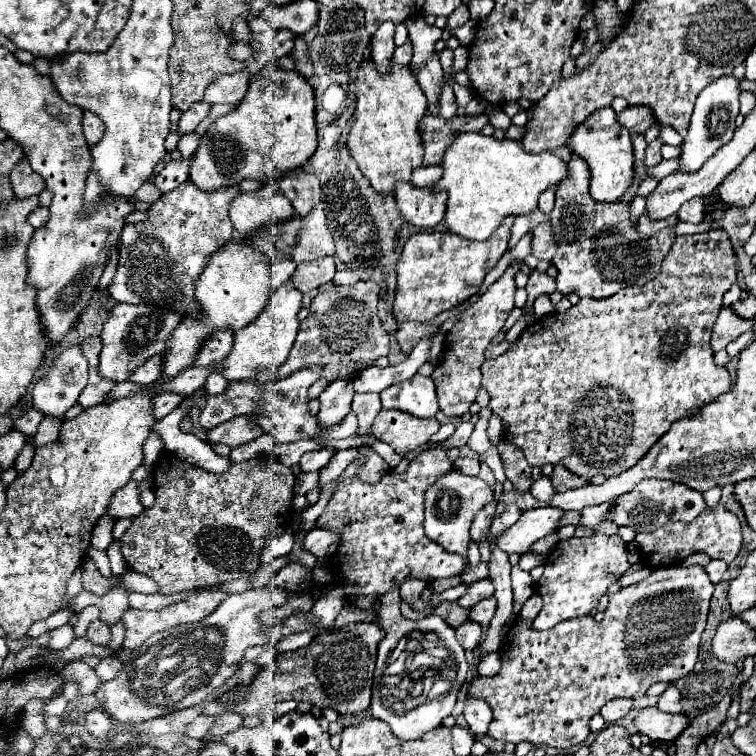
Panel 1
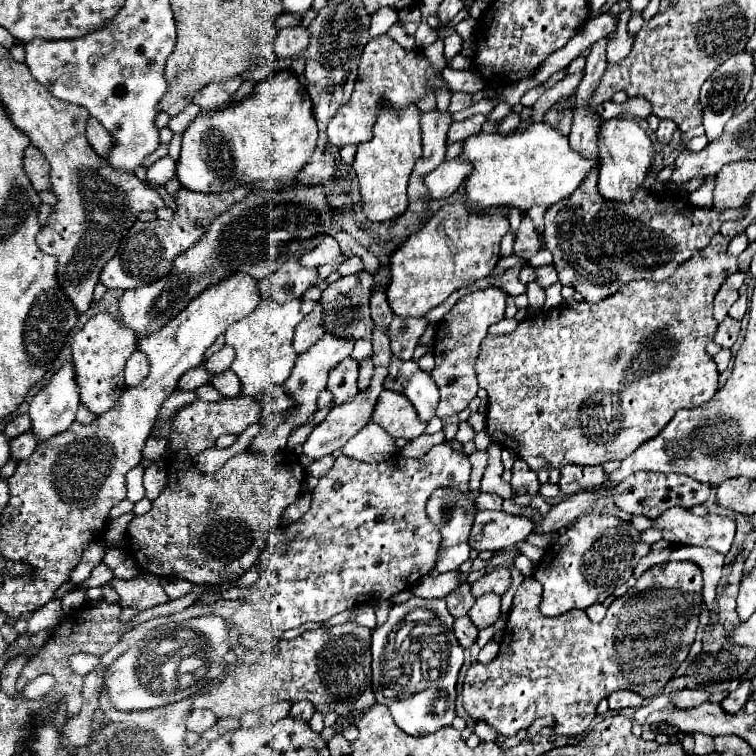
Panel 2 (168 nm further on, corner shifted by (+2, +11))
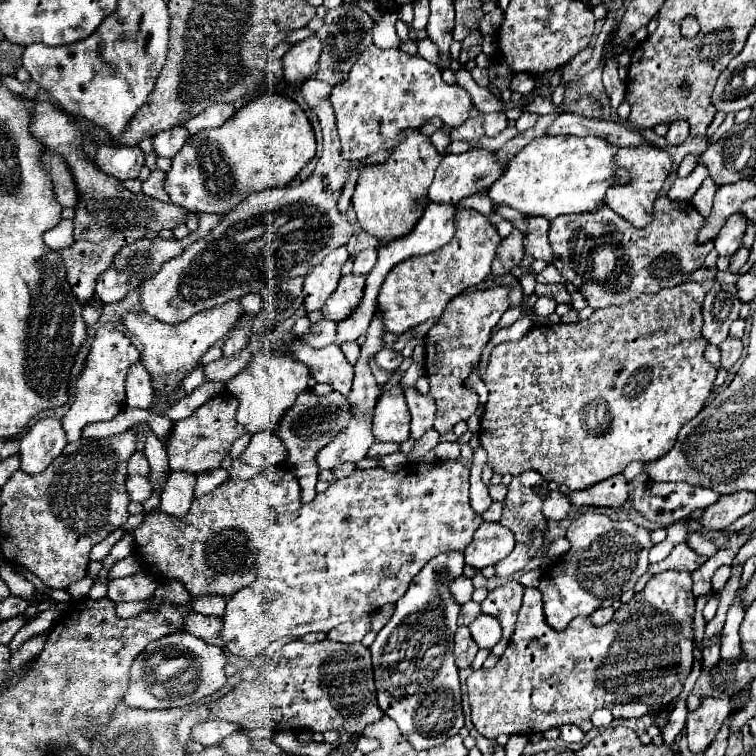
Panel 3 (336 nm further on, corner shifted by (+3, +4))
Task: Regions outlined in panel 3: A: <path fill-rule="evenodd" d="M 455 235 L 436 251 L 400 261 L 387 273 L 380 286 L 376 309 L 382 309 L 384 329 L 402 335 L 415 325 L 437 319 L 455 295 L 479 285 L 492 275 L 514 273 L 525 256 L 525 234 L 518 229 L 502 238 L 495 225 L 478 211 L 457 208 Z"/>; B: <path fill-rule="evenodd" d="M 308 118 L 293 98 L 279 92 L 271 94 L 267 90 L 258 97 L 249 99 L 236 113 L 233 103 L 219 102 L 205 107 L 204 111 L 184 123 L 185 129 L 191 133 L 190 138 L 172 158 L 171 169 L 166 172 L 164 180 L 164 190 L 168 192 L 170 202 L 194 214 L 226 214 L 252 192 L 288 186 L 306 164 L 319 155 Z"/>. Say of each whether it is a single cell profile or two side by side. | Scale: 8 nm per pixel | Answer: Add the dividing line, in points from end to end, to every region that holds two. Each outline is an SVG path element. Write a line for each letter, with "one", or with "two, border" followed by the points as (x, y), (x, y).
A: two, border (503, 238), (495, 248), (495, 257), (491, 262), (490, 272), (492, 274)
B: two, border (235, 114), (218, 126), (202, 128), (191, 134)

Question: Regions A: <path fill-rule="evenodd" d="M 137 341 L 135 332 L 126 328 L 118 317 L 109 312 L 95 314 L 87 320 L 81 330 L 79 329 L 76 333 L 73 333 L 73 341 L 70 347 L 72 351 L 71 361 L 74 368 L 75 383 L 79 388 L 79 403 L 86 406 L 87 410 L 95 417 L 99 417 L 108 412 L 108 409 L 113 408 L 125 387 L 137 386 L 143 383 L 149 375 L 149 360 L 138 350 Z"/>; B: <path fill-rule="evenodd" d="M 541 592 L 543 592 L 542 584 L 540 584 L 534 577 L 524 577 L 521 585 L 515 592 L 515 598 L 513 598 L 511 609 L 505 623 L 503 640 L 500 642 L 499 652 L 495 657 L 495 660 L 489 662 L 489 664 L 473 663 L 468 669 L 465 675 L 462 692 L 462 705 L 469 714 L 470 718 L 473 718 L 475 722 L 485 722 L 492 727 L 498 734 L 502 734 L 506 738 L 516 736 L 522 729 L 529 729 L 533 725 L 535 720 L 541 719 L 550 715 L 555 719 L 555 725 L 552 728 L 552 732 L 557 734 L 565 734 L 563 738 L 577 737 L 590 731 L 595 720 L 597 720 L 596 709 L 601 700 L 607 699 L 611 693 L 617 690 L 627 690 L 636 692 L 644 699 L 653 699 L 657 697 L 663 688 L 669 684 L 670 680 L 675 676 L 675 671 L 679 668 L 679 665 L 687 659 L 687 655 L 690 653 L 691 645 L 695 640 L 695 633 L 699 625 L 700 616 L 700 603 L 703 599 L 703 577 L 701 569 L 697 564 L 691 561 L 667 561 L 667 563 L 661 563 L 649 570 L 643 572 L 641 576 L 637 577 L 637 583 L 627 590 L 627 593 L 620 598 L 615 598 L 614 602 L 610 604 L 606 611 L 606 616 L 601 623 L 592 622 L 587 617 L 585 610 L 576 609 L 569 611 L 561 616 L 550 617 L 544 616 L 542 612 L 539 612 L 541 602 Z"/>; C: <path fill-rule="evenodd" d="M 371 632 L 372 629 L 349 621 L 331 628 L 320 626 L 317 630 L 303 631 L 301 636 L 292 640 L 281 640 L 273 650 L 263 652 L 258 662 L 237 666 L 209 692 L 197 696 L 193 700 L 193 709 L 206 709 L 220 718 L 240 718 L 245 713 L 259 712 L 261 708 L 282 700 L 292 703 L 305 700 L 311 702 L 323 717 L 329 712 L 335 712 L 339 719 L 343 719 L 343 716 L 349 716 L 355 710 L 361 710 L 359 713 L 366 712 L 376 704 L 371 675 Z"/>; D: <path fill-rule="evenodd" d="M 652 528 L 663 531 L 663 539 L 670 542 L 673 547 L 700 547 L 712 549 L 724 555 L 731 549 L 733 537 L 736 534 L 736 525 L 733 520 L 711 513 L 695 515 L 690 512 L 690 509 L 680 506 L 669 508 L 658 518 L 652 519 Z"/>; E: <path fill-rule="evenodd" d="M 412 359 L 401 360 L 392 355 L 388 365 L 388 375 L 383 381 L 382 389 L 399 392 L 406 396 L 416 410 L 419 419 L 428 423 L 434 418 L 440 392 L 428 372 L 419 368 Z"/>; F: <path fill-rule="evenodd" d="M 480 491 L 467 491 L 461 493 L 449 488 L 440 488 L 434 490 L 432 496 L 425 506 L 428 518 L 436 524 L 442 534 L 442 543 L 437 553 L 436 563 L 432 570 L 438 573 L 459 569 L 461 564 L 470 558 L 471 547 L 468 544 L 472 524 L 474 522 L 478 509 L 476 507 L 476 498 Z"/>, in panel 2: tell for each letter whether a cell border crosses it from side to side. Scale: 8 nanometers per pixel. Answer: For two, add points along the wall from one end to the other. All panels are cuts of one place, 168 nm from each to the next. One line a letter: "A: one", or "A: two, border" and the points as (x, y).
A: two, border (137, 348), (126, 359), (123, 368), (123, 380), (126, 386)
B: one
C: one
D: one
E: one
F: one

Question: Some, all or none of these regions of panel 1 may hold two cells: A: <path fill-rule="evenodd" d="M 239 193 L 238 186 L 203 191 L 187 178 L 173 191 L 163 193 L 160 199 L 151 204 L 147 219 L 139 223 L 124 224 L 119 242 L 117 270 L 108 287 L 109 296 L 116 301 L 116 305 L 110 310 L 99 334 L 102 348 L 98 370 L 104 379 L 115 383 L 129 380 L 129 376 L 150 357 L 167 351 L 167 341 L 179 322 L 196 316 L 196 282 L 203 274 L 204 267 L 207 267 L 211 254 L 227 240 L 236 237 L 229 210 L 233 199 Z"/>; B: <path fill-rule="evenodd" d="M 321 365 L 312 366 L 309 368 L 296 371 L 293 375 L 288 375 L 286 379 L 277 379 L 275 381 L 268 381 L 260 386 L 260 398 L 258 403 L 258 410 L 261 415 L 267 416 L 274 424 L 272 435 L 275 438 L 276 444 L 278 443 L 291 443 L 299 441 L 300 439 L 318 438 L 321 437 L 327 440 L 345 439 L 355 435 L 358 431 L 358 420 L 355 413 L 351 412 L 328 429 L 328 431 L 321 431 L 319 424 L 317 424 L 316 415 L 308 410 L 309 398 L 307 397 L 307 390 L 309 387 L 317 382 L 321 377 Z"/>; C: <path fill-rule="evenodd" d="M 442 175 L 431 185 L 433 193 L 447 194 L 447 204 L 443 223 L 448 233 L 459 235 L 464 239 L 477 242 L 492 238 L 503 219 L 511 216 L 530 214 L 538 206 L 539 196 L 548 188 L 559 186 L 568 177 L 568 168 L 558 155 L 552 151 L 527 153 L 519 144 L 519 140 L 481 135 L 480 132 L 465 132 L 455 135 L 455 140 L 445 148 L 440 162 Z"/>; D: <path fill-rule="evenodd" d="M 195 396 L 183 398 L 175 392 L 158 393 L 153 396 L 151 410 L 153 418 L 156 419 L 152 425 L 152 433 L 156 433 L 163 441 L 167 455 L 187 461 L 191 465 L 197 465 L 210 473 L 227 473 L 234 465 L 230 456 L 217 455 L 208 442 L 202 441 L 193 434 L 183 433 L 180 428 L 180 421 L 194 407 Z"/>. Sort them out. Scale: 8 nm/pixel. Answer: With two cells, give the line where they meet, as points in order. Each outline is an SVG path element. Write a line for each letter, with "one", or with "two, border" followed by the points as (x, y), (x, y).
A: two, border (116, 302), (130, 304), (145, 303), (157, 307), (166, 307), (175, 311), (182, 319)
B: one
C: one
D: two, border (184, 398), (178, 406), (156, 420)

